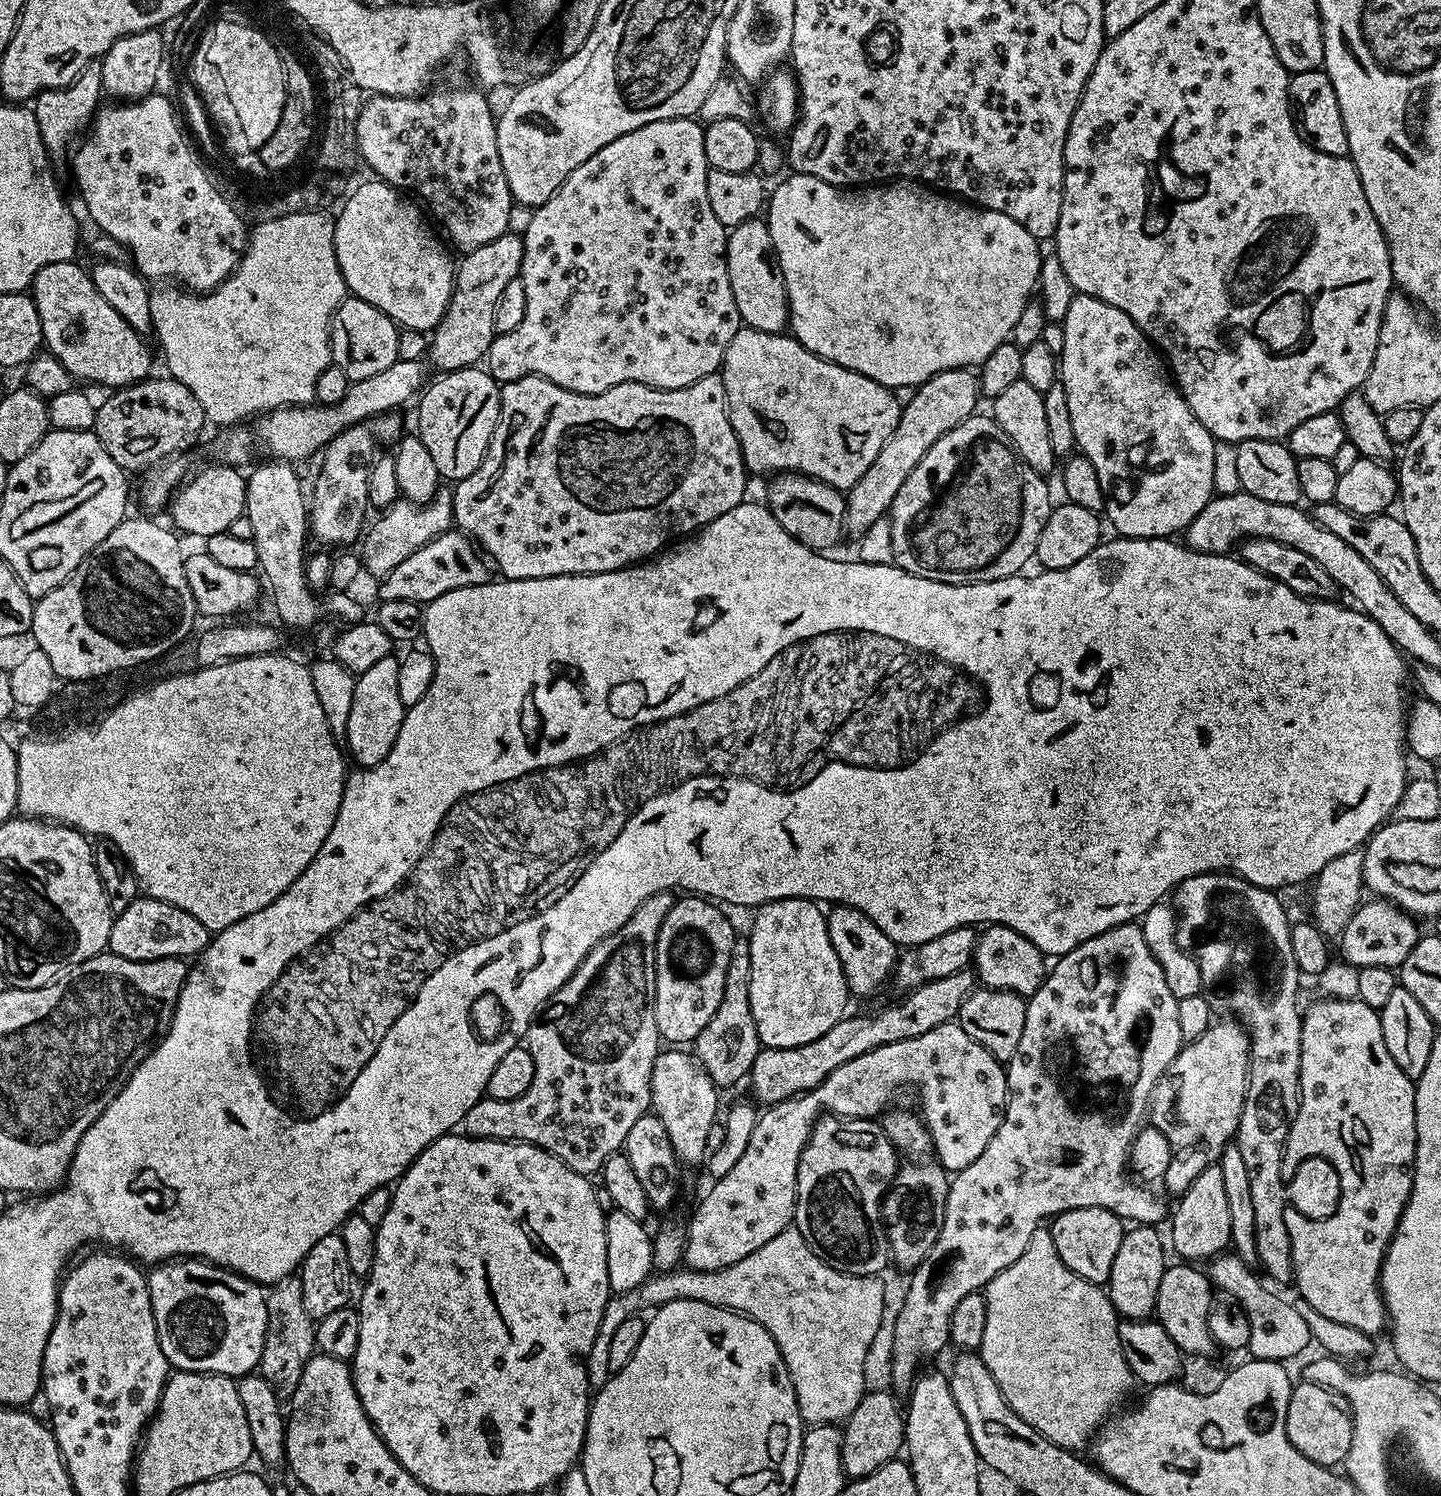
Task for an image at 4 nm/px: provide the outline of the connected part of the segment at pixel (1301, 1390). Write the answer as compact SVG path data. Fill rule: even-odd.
M1309 1380L1297 1383L1290 1394L1290 1406L1286 1406L1286 1434L1294 1450L1306 1454L1310 1462L1318 1462L1318 1466L1323 1468L1335 1469L1347 1461L1350 1442L1354 1438L1350 1402L1326 1386L1318 1386Z

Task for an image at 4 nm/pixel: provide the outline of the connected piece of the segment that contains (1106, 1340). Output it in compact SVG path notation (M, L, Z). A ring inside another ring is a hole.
M1041 1226L1034 1230L1034 1234L1030 1238L1030 1246L1026 1246L1026 1250L1022 1250L1022 1258L1018 1258L1018 1262L1014 1262L1014 1266L1006 1266L1006 1270L1002 1270L1002 1274L998 1274L987 1284L983 1289L983 1294L986 1302L986 1334L982 1334L978 1354L986 1362L990 1374L994 1374L994 1382L998 1382L998 1386L1002 1390L1006 1402L1014 1410L1014 1414L1018 1414L1018 1418L1022 1418L1022 1422L1026 1422L1034 1430L1041 1432L1047 1440L1058 1446L1069 1450L1080 1450L1085 1443L1085 1447L1097 1435L1101 1425L1113 1415L1112 1407L1127 1394L1128 1387L1134 1384L1132 1371L1126 1362L1126 1354L1122 1354L1122 1342L1118 1338L1120 1320L1114 1318L1112 1303L1107 1291L1101 1285L1081 1280L1078 1274L1074 1274L1074 1270L1067 1268L1062 1262L1062 1258L1058 1258L1051 1231L1047 1227Z

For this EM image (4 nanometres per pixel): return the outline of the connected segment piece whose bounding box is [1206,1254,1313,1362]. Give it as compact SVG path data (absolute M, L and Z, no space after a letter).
M1221 1254L1212 1257L1206 1268L1206 1275L1212 1282L1213 1289L1233 1296L1240 1305L1239 1311L1249 1322L1250 1338L1246 1352L1253 1360L1278 1360L1288 1362L1291 1356L1296 1356L1313 1339L1309 1326L1298 1314L1291 1299L1283 1300L1275 1296L1269 1285L1259 1275L1252 1273L1253 1269L1246 1262L1242 1262L1235 1254Z

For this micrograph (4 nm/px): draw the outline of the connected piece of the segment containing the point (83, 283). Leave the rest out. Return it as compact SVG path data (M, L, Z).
M75 259L63 260L42 266L32 280L30 295L34 306L38 306L38 318L42 318L43 347L62 362L64 369L77 381L89 380L92 384L105 384L108 390L124 388L138 380L149 379L152 368L152 352L143 335L132 329L130 324L98 294L89 269L79 268Z

